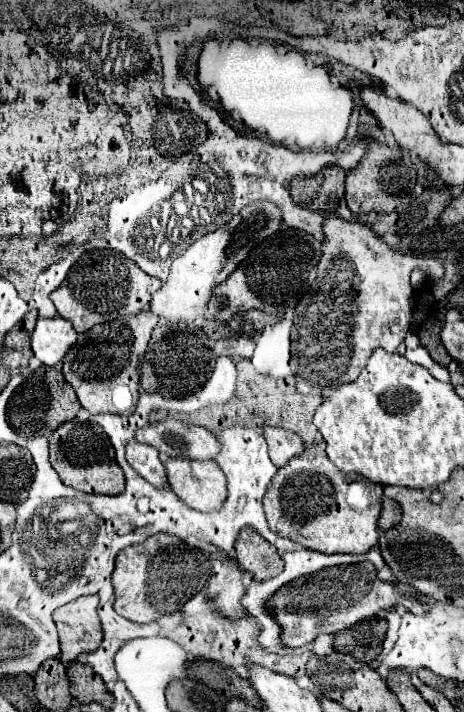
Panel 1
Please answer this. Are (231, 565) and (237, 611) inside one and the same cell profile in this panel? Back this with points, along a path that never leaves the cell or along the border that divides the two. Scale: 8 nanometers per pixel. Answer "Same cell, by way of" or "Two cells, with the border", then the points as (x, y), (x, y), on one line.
Same cell, by way of (227, 588)

